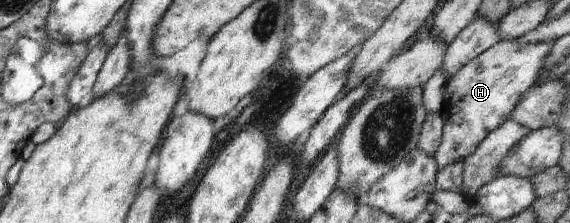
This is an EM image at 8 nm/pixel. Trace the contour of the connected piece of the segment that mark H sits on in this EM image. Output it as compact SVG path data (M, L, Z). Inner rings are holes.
M554 40L537 43L500 41L447 81L446 105L440 113L444 118L443 139L434 155L439 169L471 155L492 131L512 116L522 95L538 83L541 68L554 43Z

